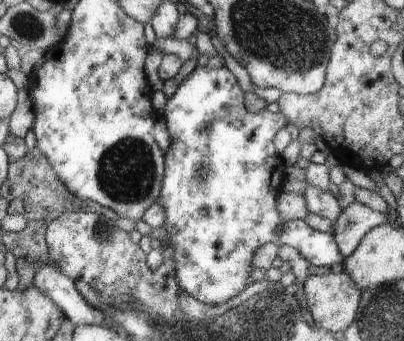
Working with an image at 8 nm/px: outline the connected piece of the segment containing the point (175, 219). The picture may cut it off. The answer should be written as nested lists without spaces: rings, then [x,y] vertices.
[[[207,66],[195,68],[180,83],[174,96],[167,100],[168,103],[166,103],[166,109],[164,109],[162,117],[171,136],[171,147],[167,150],[166,176],[163,178],[162,195],[157,203],[164,207],[167,217],[163,227],[170,234],[170,239],[166,243],[162,242],[162,244],[164,248],[170,245],[175,246],[172,258],[175,262],[178,284],[182,287],[183,291],[186,291],[191,297],[204,304],[227,303],[248,286],[248,277],[250,277],[250,271],[252,271],[251,260],[253,259],[253,254],[258,247],[268,243],[274,243],[277,247],[284,245],[294,247],[312,267],[325,265],[331,267],[337,263],[343,263],[345,258],[340,254],[339,246],[336,244],[335,238],[330,231],[312,230],[312,227],[309,227],[304,220],[284,220],[280,216],[278,206],[276,206],[276,197],[278,197],[278,191],[282,187],[282,177],[284,177],[284,161],[280,159],[280,155],[276,155],[272,139],[276,137],[276,134],[282,127],[286,126],[286,123],[289,123],[288,119],[260,119],[258,113],[253,113],[246,109],[246,105],[244,105],[244,91],[238,85],[236,77],[230,71],[214,71],[214,69],[210,69]]]

